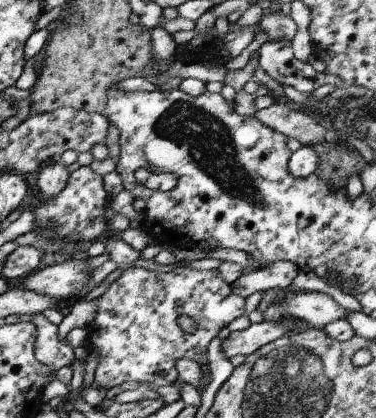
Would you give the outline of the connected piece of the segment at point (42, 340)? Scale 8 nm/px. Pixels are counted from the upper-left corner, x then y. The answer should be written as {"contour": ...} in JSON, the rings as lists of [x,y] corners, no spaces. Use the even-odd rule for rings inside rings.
{"contour":[[[41,314],[30,317],[29,324],[36,325],[36,341],[34,341],[34,357],[50,371],[55,373],[63,366],[74,363],[78,351],[58,341],[56,325],[49,323]]]}

